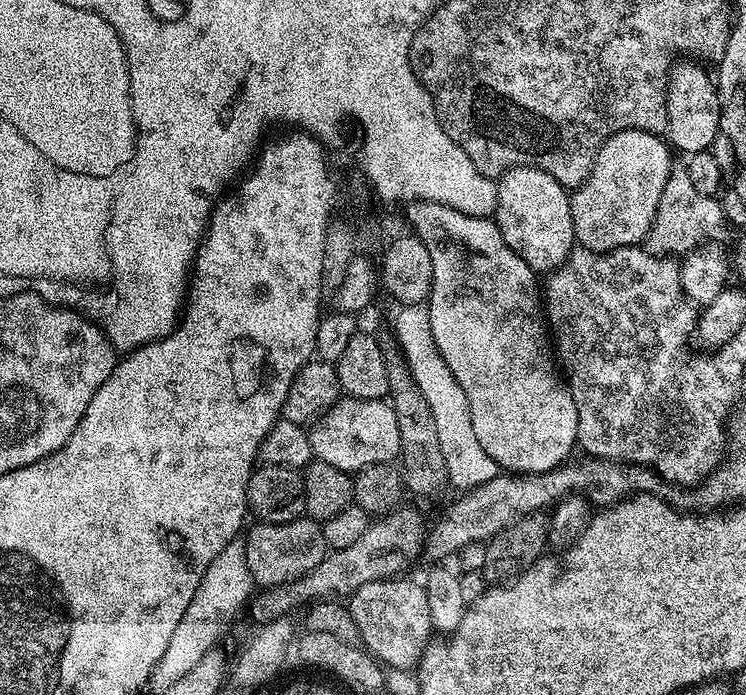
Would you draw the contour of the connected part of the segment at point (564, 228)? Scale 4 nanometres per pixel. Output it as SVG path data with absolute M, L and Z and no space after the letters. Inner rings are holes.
M530 166L505 172L499 177L496 190L494 219L506 246L537 274L551 274L561 268L576 244L569 193L550 174Z

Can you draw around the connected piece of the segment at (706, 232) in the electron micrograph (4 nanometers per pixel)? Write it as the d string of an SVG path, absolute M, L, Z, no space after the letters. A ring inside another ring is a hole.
M684 166L673 167L670 178L666 182L666 190L662 190L662 198L658 202L658 210L654 214L654 222L648 231L646 251L652 256L665 258L683 258L697 251L707 240L720 240L726 229L724 205L715 195L703 196L694 190L693 183Z

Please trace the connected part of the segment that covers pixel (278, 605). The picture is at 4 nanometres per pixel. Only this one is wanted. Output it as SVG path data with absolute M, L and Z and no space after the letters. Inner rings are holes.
M397 510L375 519L353 545L329 551L322 562L302 578L273 588L260 588L247 605L246 612L257 620L257 625L263 626L291 617L295 608L303 609L321 600L342 600L351 597L368 582L403 575L419 554L421 556L426 542L426 528L424 530L423 524L417 522L412 513L404 511Z

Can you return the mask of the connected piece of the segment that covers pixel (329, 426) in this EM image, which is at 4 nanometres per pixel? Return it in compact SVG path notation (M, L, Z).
M341 398L321 420L311 425L308 437L312 443L312 454L315 459L326 462L330 466L338 466L338 470L349 474L355 474L375 464L392 464L400 454L398 418L394 418L394 410L387 399L354 400Z

